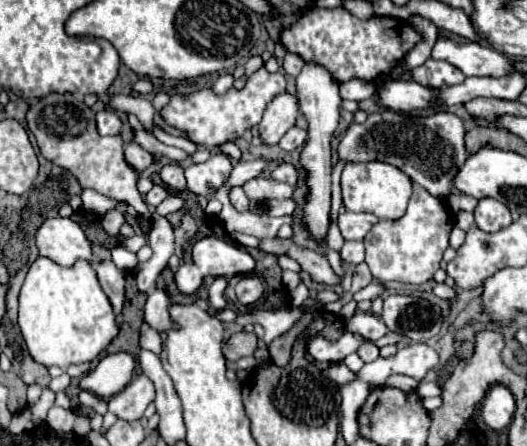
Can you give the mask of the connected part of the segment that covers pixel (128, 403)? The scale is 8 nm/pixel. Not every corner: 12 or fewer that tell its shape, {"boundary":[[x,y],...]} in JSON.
{"boundary":[[139,374],[109,398],[109,410],[139,420],[153,400],[153,382]]}

